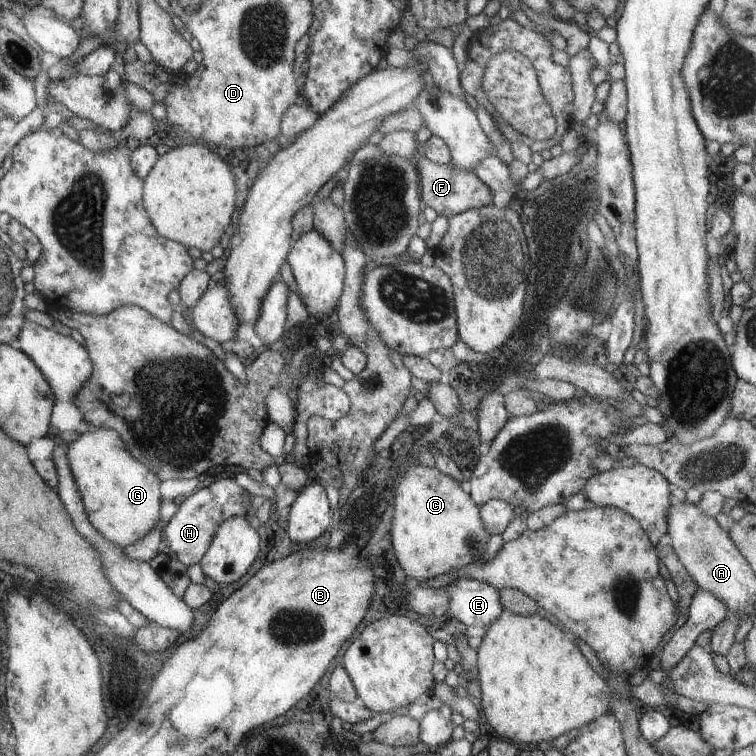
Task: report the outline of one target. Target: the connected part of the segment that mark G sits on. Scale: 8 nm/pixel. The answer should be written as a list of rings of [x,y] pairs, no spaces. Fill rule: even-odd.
[[[112,429],[93,430],[80,433],[80,436],[68,444],[68,464],[74,474],[74,480],[82,494],[82,502],[90,524],[112,544],[125,546],[134,544],[138,538],[143,538],[152,531],[156,522],[160,520],[160,490],[158,478],[140,459],[134,458],[133,452],[128,450],[120,434]]]

